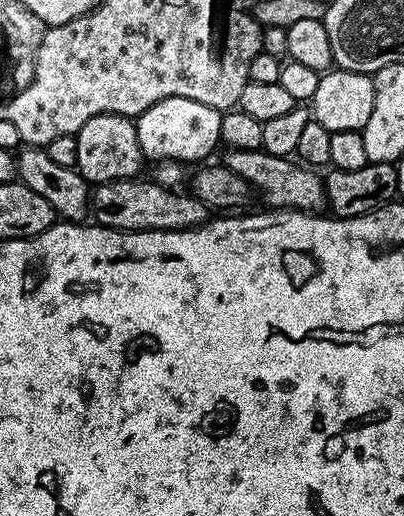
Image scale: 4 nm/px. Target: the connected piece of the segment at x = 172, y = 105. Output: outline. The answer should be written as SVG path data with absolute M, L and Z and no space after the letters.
M169 97L144 111L136 119L138 138L143 154L154 161L205 162L222 140L223 110L208 107L208 103L196 103L196 99Z

